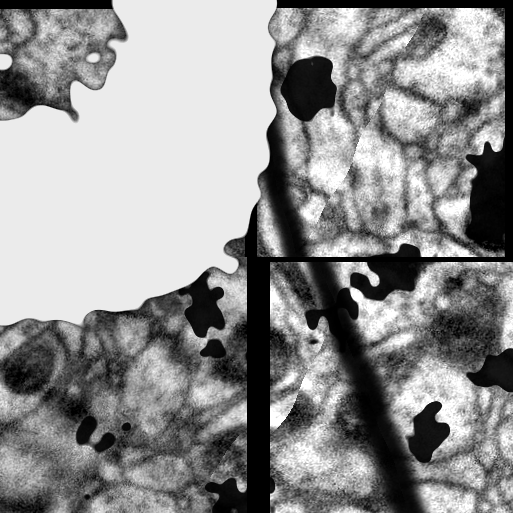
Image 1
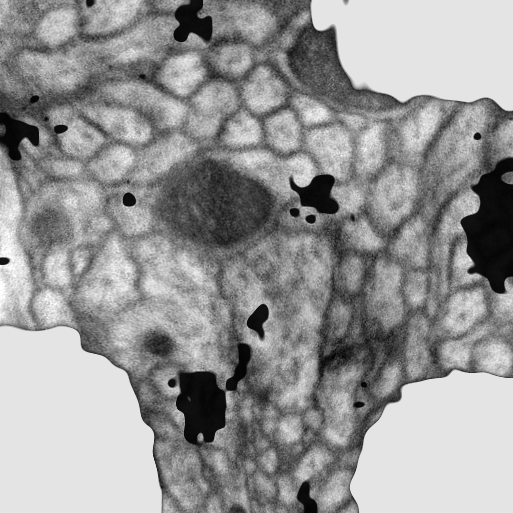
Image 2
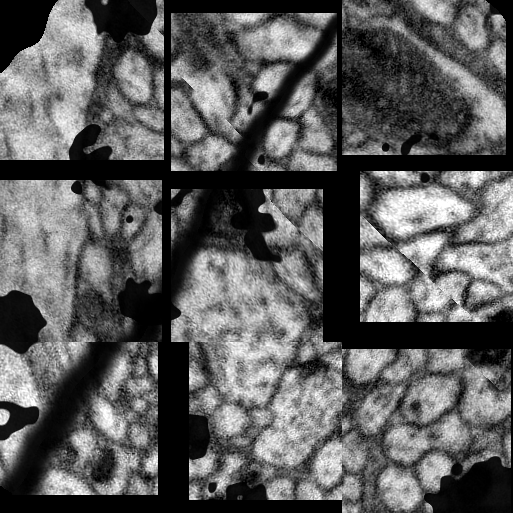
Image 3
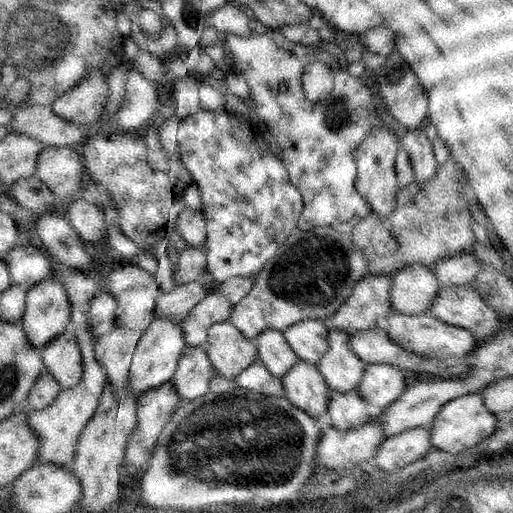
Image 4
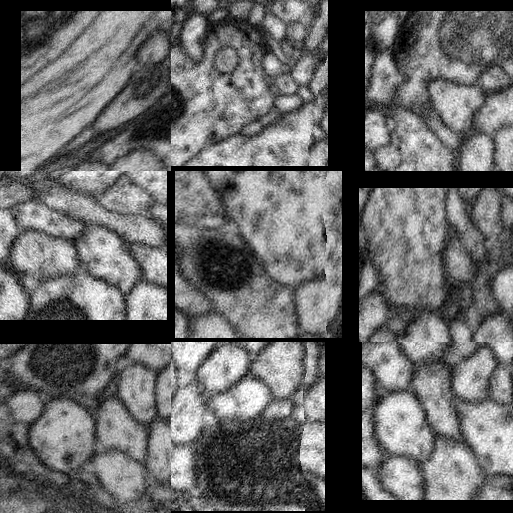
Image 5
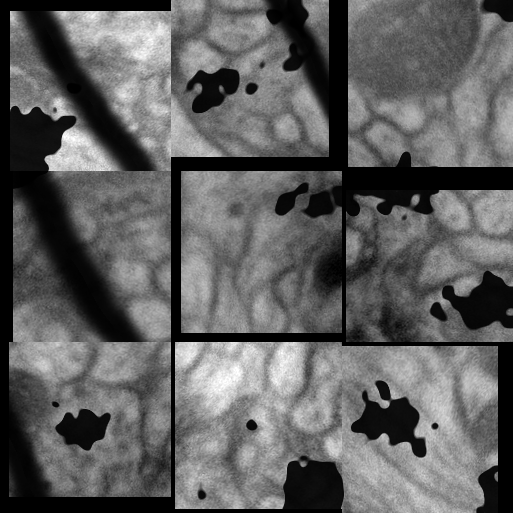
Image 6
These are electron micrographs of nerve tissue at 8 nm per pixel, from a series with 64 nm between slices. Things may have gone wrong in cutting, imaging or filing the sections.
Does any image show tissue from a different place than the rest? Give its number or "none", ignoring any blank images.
1

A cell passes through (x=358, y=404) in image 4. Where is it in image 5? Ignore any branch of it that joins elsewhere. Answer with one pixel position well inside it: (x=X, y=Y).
(x=162, y=447)

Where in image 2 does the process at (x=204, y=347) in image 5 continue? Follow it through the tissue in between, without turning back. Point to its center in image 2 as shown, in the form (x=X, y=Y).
(x=240, y=131)

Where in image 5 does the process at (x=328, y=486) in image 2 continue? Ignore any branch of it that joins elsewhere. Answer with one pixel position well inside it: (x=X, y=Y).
(x=452, y=105)

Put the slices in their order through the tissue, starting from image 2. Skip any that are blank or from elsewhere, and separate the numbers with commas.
2, 4, 3, 6, 5

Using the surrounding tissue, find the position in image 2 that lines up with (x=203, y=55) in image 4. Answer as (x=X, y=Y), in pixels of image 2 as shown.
(x=259, y=453)

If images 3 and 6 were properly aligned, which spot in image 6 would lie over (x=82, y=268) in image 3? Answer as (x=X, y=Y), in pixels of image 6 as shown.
(x=466, y=396)

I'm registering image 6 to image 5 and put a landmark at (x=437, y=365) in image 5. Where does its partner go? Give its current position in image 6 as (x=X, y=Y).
(x=239, y=326)

